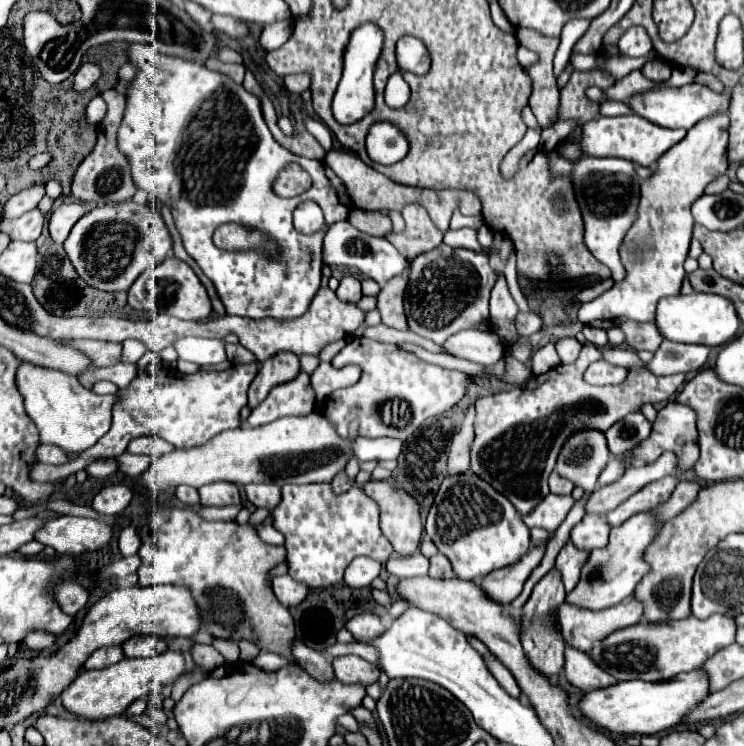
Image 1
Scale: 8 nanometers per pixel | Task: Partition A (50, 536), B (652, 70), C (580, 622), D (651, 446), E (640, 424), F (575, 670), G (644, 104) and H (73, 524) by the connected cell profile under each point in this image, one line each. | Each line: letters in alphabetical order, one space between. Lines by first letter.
A H
B
C
D
E
F
G

